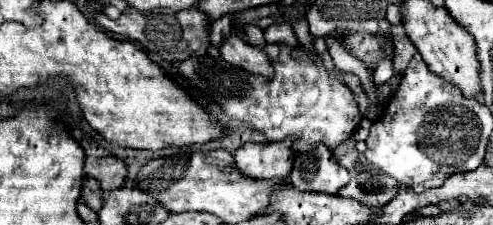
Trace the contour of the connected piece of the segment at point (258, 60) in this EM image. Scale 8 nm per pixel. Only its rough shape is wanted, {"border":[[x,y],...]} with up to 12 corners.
{"border":[[234,33],[222,41],[220,55],[248,73],[272,77],[266,53]]}

